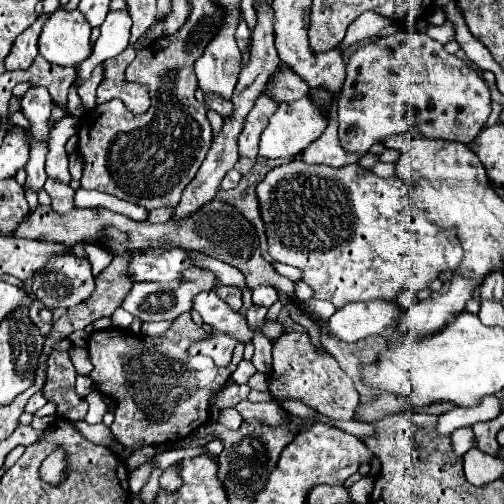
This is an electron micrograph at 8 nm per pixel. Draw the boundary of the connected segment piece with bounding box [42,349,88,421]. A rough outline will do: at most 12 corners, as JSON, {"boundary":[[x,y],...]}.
{"boundary":[[68,351],[48,355],[42,393],[56,415],[80,421],[88,411],[76,393]]}

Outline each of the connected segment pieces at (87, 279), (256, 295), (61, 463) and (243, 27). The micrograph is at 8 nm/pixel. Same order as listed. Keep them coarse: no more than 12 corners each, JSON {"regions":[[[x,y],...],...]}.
{"regions":[[[52,257],[30,279],[48,309],[70,309],[96,289],[90,261]],[[256,287],[254,305],[268,309],[278,301],[274,287]],[[56,449],[44,463],[48,483],[60,481],[66,469],[66,453]],[[244,19],[236,29],[236,41],[244,53],[250,43],[250,27]]]}

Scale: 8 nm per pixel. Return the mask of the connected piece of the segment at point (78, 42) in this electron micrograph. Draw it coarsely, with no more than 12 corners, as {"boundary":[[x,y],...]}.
{"boundary":[[80,11],[52,13],[40,55],[78,67],[92,55],[92,27]]}

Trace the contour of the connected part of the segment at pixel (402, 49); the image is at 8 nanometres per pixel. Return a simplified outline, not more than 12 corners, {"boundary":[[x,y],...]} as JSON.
{"boundary":[[418,31],[350,55],[338,135],[470,145],[490,91]]}

